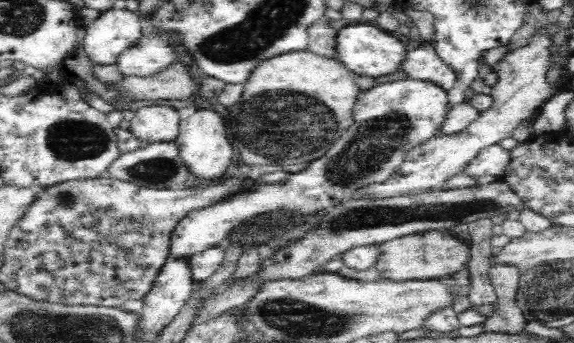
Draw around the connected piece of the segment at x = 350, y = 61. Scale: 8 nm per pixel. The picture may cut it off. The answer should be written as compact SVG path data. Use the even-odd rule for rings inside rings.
M365 21L347 25L338 30L337 40L340 62L352 72L375 78L389 76L389 74L401 70L408 53L403 43L396 37L393 37L391 33L369 25L369 22Z

